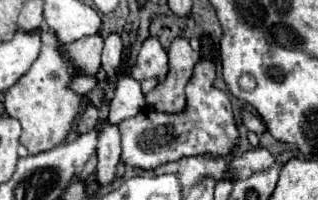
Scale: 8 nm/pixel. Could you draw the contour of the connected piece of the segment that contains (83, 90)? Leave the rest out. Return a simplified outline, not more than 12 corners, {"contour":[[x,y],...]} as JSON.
{"contour":[[73,76],[71,90],[87,96],[95,86],[95,78]]}

